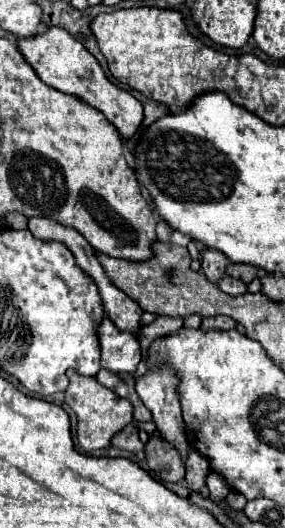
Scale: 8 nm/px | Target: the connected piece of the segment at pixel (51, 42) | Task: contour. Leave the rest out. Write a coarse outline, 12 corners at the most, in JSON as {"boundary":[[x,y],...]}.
{"boundary":[[65,29],[19,41],[43,79],[133,139],[143,105]]}

